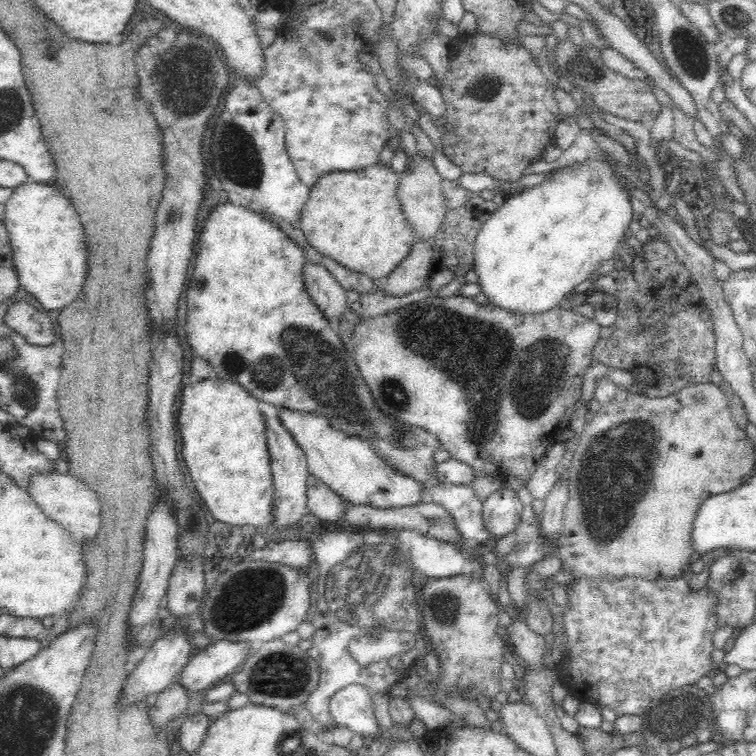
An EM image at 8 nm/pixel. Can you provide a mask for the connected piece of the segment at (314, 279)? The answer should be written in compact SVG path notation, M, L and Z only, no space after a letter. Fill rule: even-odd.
M305 259L300 271L311 300L323 310L325 318L335 324L346 306L346 290L322 263Z

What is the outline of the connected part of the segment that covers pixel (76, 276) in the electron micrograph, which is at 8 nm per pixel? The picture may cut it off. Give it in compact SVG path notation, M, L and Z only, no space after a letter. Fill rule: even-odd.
M29 181L16 187L9 199L3 222L9 232L12 268L16 271L19 287L30 292L45 312L59 311L76 300L88 280L88 242L76 208L52 182L39 184Z

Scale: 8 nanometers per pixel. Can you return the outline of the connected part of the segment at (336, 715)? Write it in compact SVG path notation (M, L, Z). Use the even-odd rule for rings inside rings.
M348 684L329 699L329 714L340 727L363 736L376 735L380 729L371 697L362 684Z

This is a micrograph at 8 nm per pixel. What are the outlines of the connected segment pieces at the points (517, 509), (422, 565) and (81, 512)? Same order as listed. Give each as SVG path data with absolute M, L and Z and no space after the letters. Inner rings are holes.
M502 486L483 500L482 514L489 531L499 539L518 526L522 509L517 491Z
M410 529L399 530L397 539L406 549L407 558L416 566L418 575L424 574L430 579L460 575L465 562L452 545Z
M54 468L48 470L36 470L30 476L30 482L25 487L32 500L60 526L67 530L72 538L78 542L85 542L94 538L96 530L101 524L101 504L99 498L92 489L86 488L85 484L71 474L62 474Z

